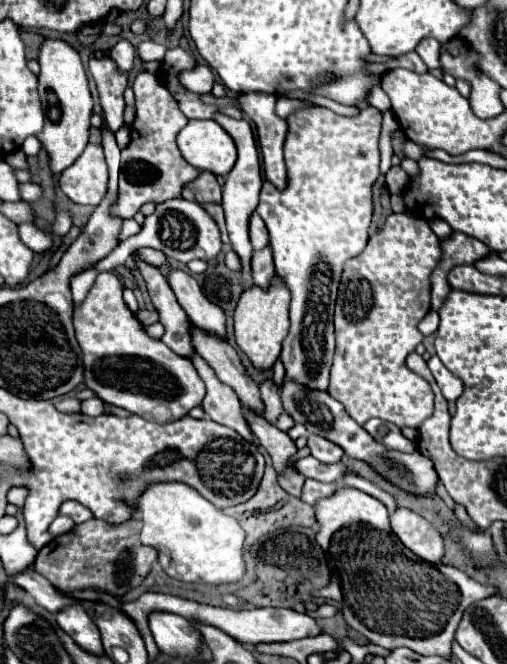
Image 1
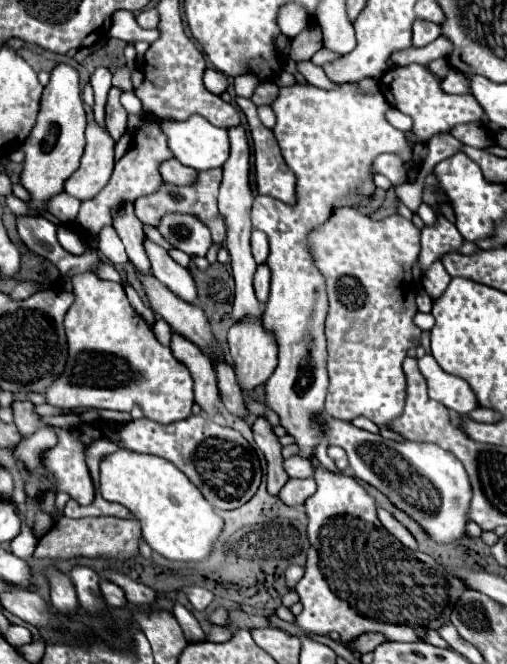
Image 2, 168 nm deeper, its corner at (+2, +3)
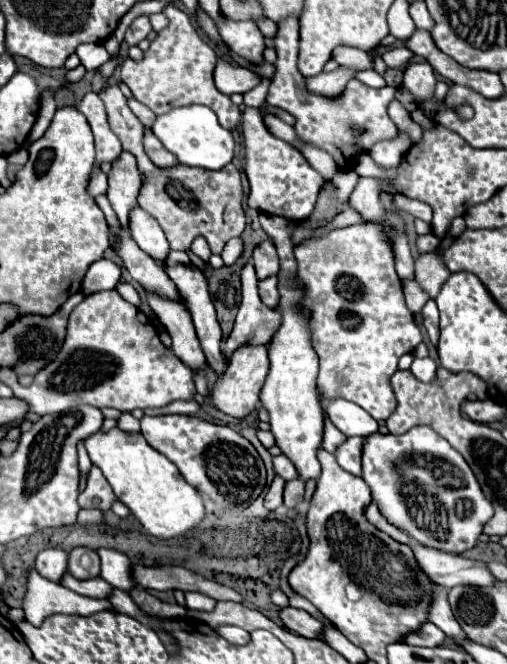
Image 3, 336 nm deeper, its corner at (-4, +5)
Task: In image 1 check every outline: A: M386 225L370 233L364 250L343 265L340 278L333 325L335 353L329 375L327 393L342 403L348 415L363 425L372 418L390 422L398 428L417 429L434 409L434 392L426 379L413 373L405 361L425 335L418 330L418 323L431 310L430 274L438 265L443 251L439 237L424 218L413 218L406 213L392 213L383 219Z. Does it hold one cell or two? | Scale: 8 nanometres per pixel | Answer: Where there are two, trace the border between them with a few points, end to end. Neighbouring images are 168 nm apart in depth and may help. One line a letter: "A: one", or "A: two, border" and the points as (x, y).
A: one

